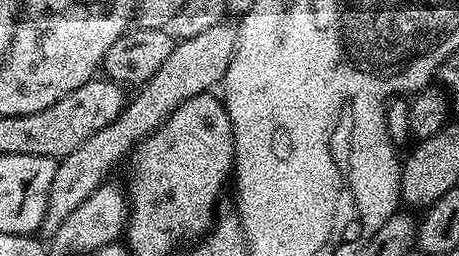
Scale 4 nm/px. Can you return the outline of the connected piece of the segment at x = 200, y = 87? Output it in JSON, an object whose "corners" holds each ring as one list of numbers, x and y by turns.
{"corners":[[224,22,204,30,188,40,180,40,175,49,161,62,161,70,153,74,153,78,138,89,135,97,126,101,123,113,109,126,97,130,93,138,85,138,73,154,62,157,55,165,53,186,49,186,49,202,45,210,43,227,44,237,50,238,61,230,65,218,77,210,94,192,108,179,107,171,114,164,119,164,130,157,134,148,143,143,156,128,160,128,167,121,171,112,177,110,189,98,210,93,214,86,222,85,225,70,229,70,229,62,235,53,235,38,237,35,234,27]]}

